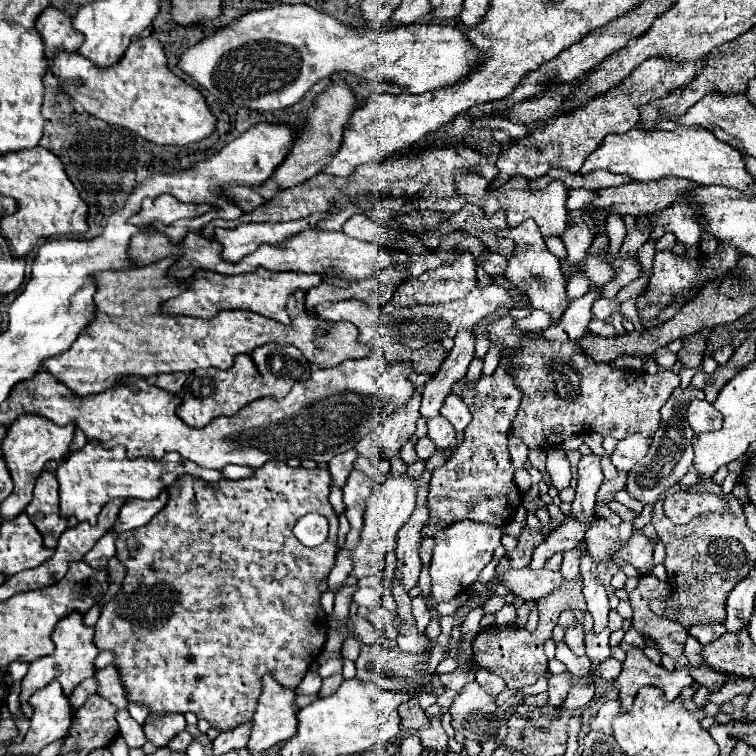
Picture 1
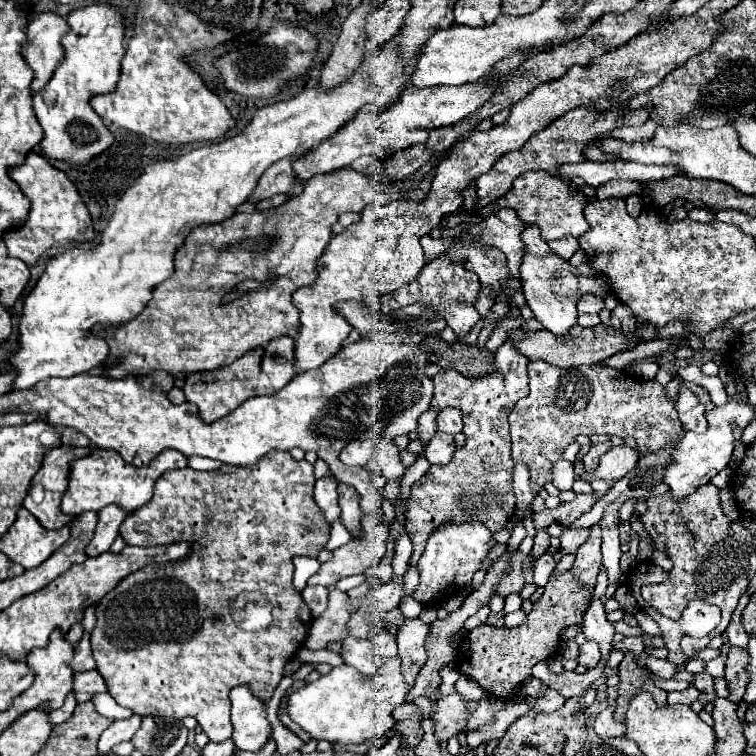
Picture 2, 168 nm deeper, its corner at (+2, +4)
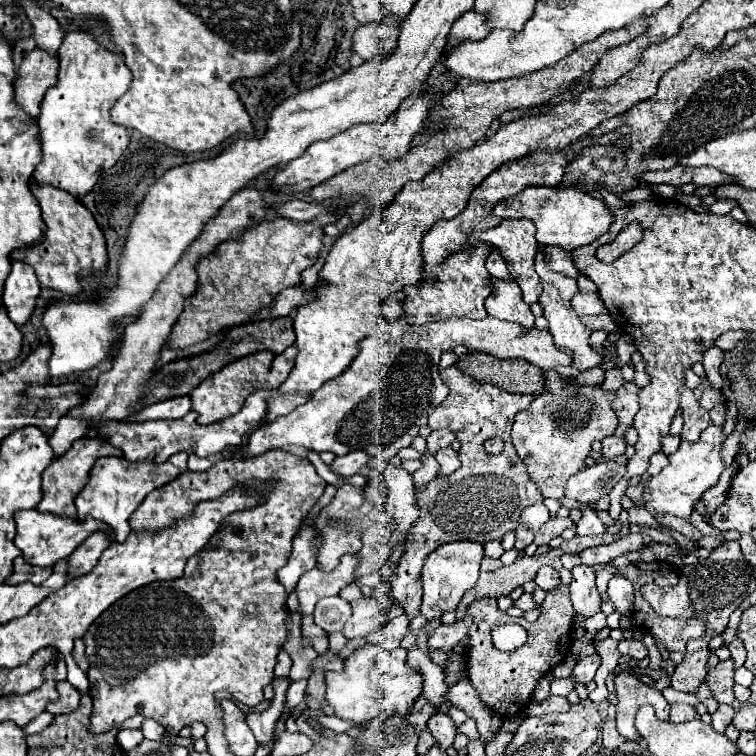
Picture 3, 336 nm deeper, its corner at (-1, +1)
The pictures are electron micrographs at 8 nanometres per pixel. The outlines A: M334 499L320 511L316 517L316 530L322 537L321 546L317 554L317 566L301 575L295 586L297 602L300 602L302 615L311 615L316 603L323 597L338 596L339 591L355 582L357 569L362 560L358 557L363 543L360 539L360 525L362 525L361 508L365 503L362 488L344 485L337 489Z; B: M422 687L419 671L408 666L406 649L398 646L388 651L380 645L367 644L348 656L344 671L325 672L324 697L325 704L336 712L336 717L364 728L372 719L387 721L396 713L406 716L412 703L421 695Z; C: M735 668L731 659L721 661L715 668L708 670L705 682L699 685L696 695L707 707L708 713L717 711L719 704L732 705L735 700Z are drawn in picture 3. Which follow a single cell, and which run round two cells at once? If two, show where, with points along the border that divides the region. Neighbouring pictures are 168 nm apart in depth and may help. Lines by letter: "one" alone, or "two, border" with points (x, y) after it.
A: two, border (356, 554), (345, 554), (335, 567), (328, 571), (317, 566)
B: one
C: two, border (704, 682), (711, 692), (719, 703)

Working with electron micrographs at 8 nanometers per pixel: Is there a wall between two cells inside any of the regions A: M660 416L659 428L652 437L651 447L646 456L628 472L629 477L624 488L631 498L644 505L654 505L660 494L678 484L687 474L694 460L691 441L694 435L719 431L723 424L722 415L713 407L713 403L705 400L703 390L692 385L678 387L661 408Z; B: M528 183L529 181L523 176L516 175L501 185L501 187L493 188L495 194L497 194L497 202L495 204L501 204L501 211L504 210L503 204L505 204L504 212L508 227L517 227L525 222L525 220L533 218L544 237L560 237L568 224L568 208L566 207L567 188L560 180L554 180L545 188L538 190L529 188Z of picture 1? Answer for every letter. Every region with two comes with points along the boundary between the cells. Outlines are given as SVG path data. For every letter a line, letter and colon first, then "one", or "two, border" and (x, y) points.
A: two, border (704, 399), (692, 400), (686, 407), (685, 415), (687, 422), (696, 433)
B: one

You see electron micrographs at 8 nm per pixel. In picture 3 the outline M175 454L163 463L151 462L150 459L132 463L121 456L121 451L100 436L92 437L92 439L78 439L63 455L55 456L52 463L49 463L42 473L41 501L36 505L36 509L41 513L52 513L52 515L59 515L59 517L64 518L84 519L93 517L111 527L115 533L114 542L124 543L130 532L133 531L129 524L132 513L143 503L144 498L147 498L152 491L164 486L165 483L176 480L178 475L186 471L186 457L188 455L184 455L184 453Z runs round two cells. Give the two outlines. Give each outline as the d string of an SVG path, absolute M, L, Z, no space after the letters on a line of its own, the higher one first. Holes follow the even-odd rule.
M100 436L78 439L63 455L55 456L41 476L41 501L36 505L37 511L64 518L77 518L76 496L86 486L94 462L102 456L121 456L121 451Z
M175 453L163 463L144 462L132 463L124 456L102 456L94 462L89 471L88 481L75 499L77 518L93 517L111 527L115 537L114 542L124 543L133 529L129 520L132 513L138 509L144 498L152 491L164 486L165 483L176 480L178 475L186 471L186 457L184 453Z

